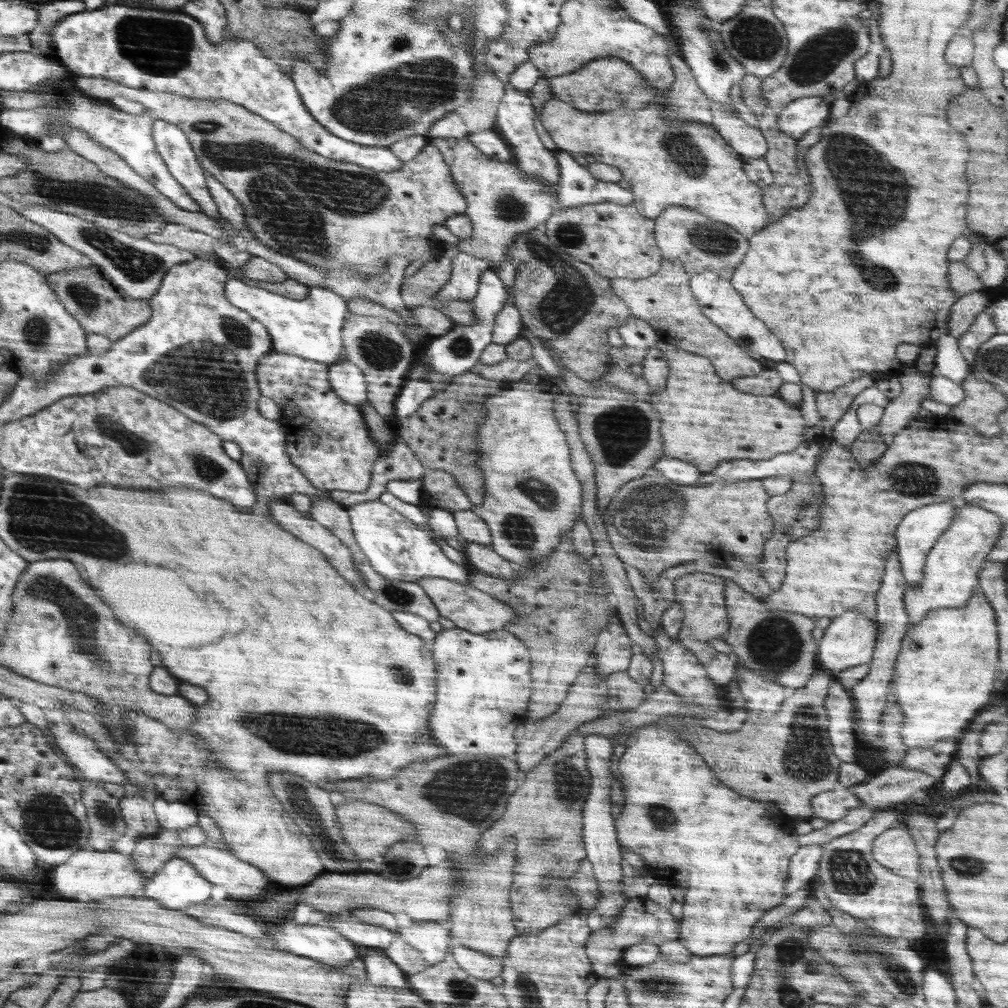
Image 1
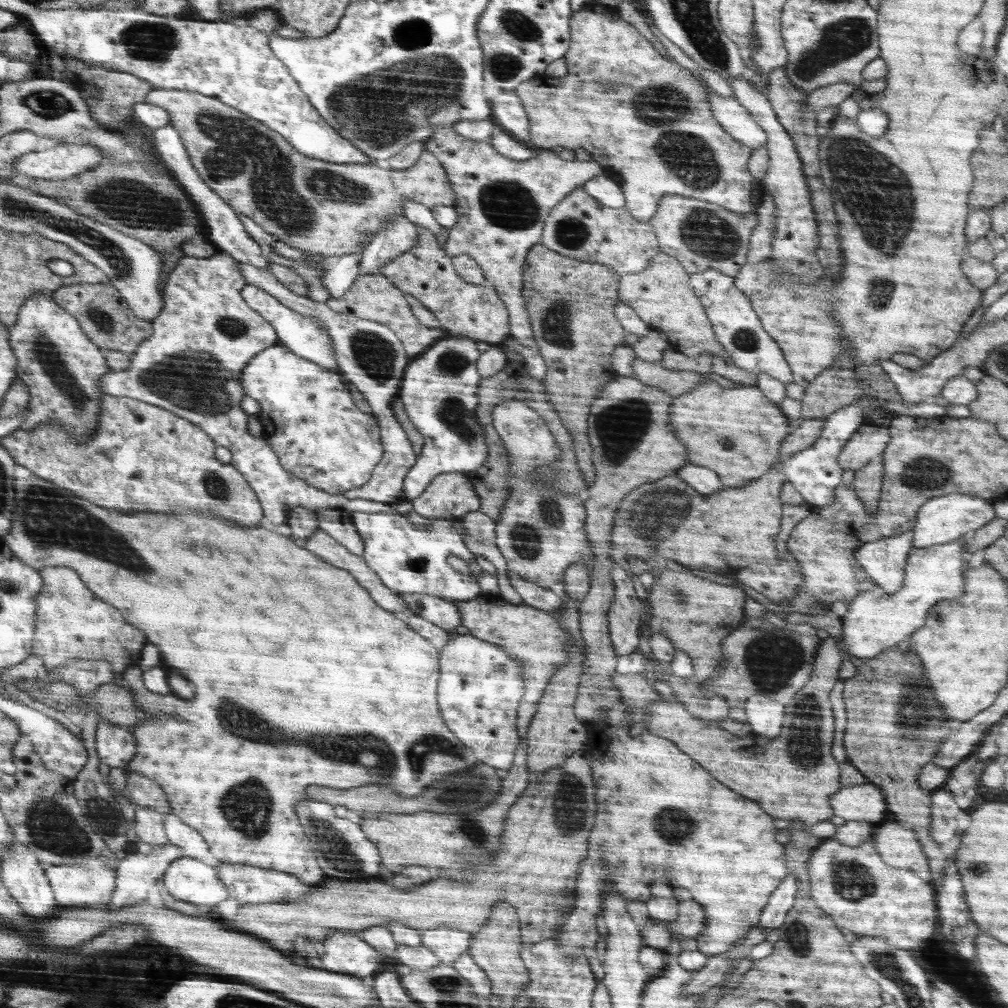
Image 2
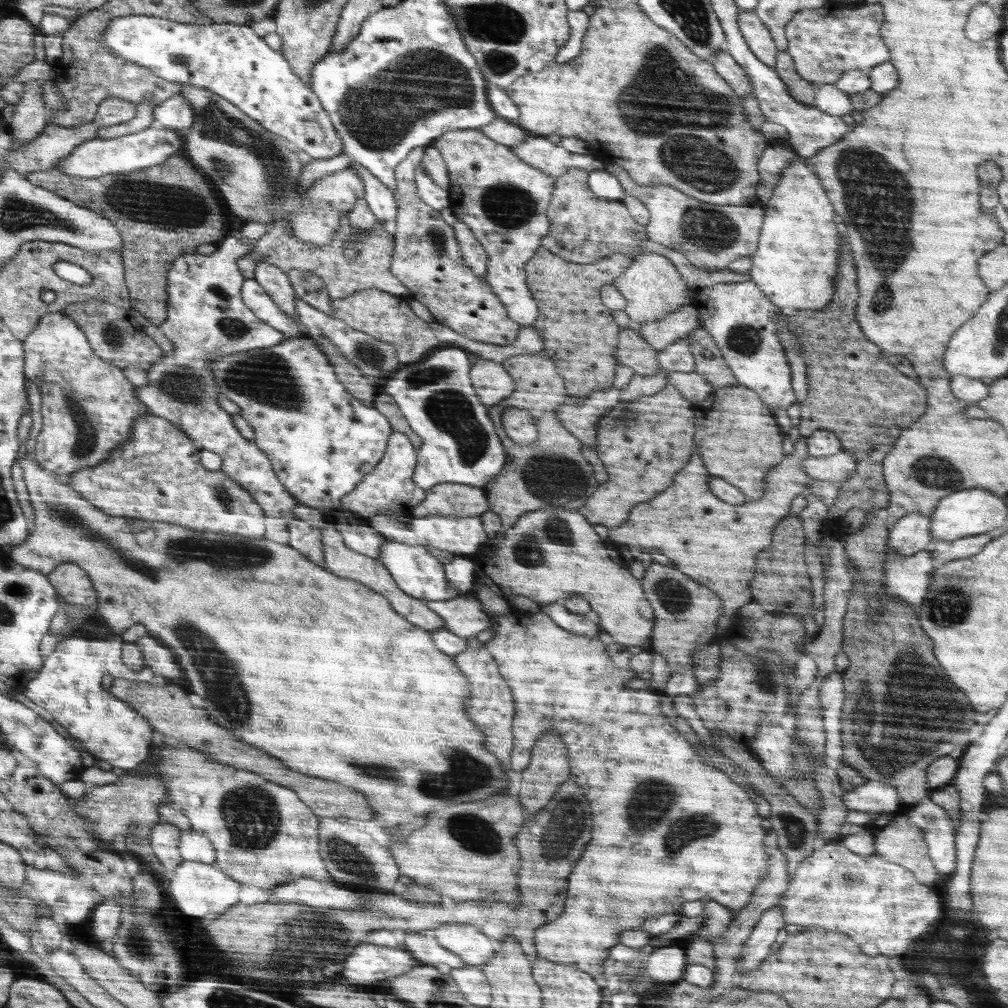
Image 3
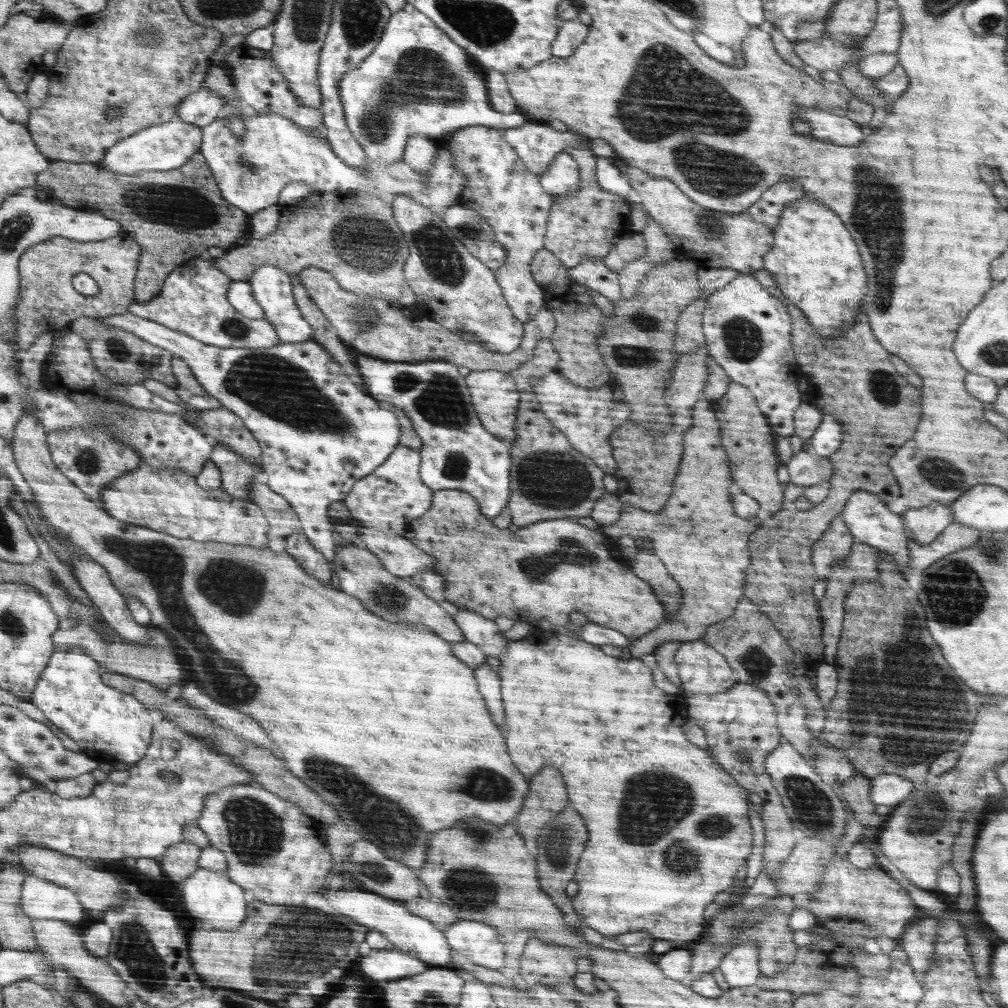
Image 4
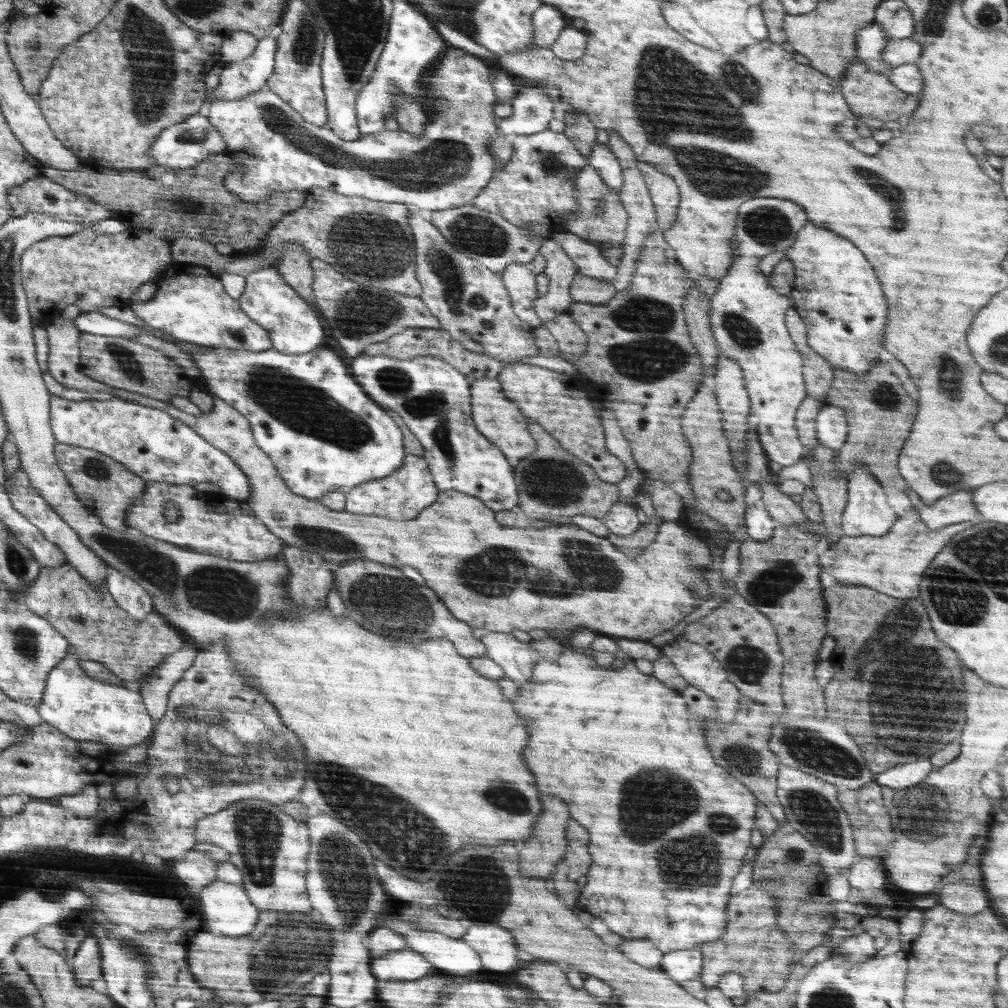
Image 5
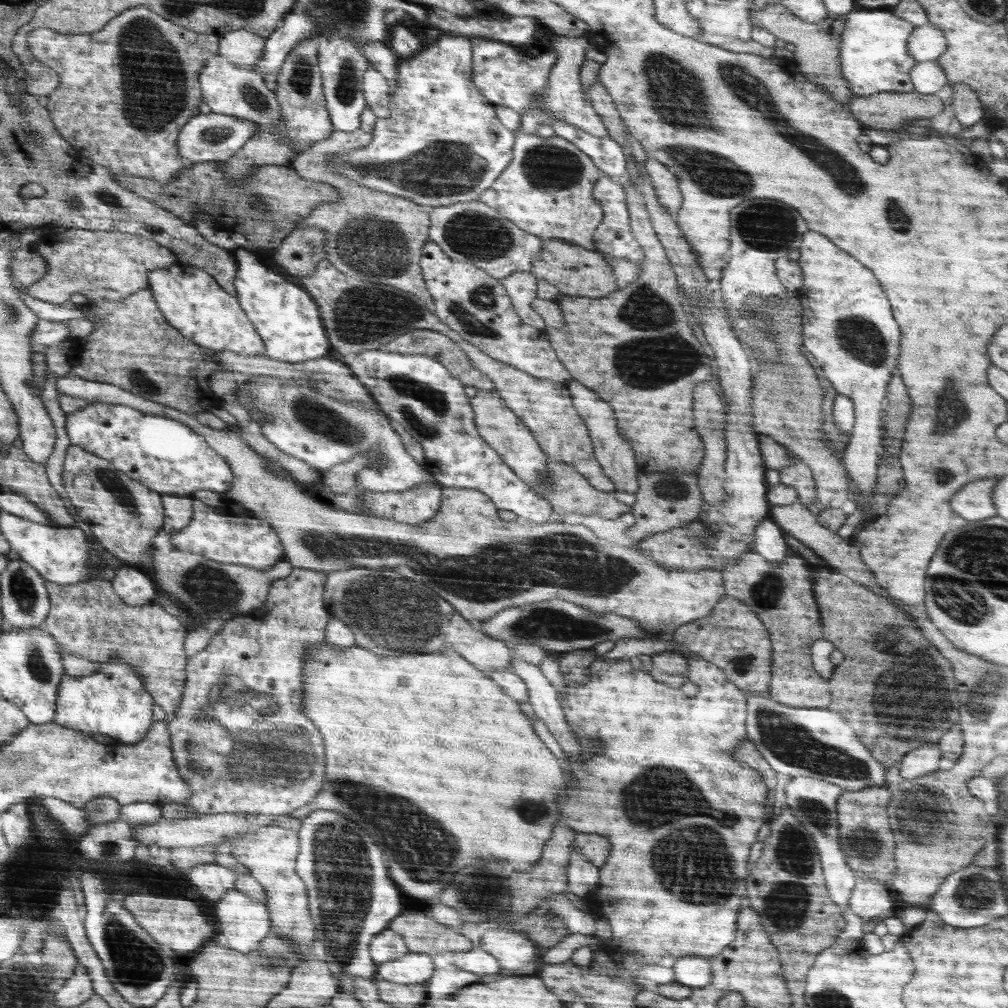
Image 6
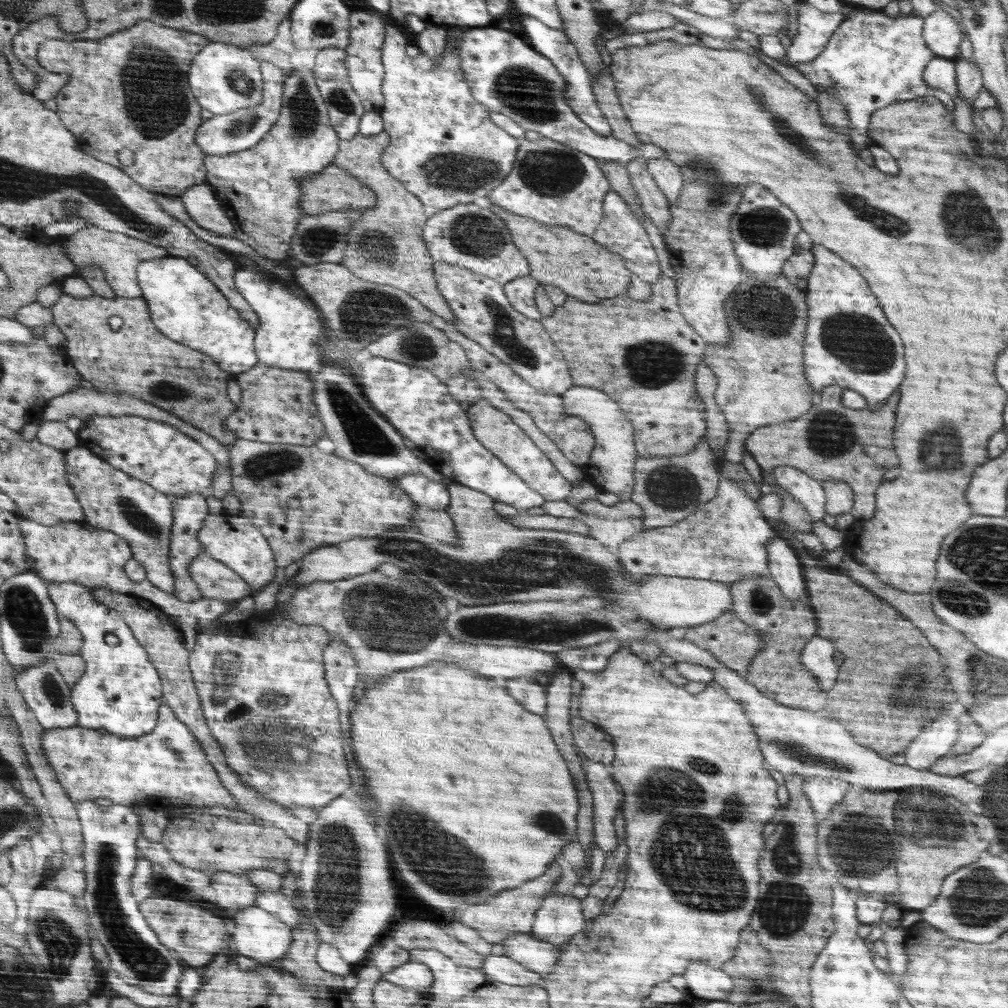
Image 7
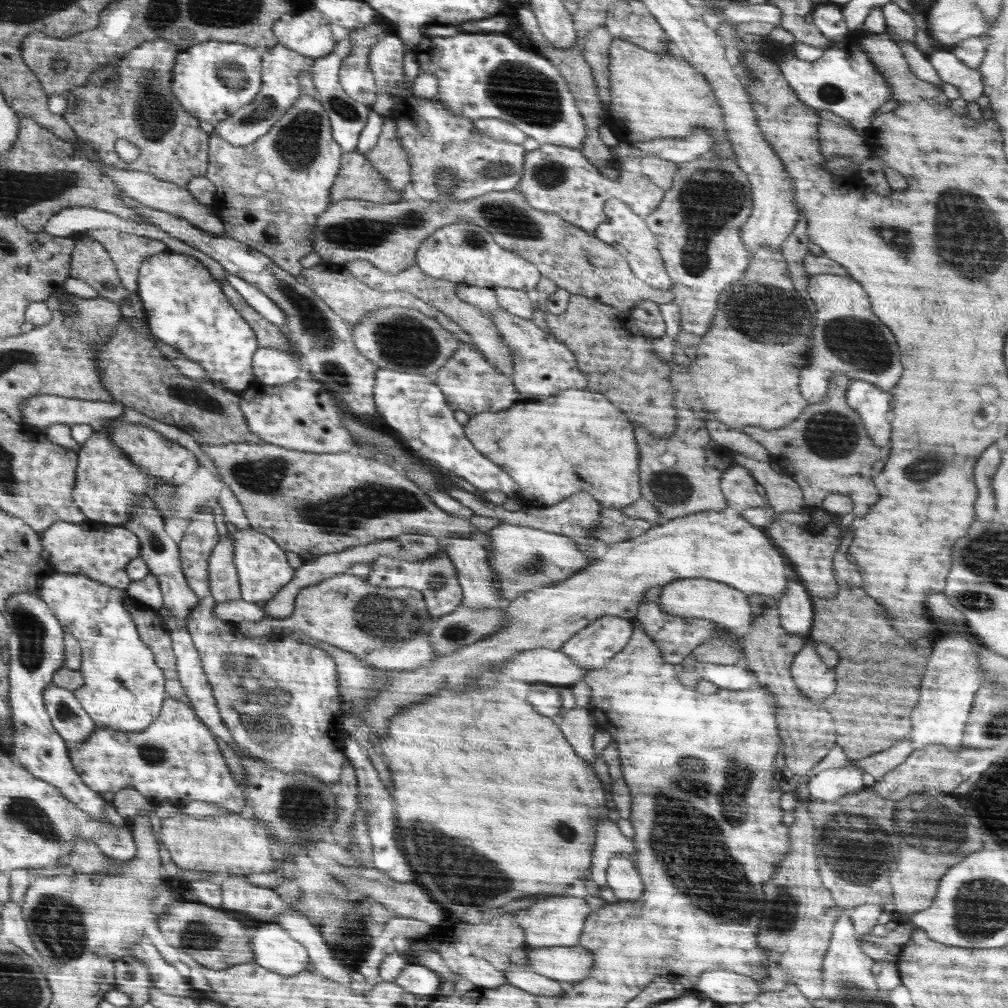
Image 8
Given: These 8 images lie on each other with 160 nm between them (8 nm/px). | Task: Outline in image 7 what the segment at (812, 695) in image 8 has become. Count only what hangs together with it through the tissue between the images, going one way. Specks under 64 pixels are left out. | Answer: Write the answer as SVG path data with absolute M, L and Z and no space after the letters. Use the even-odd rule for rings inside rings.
M818 634L805 644L801 652L803 667L812 673L818 686L824 690L830 690L834 686L836 674L839 673L839 666L832 662L834 656L833 644Z

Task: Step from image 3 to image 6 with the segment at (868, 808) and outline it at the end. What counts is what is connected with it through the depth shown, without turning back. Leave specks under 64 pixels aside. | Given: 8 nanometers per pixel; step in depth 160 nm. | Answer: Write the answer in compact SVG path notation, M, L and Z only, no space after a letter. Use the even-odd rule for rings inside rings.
M938 744L918 748L912 754L906 754L900 761L900 776L905 779L915 779L929 775L939 770L939 760L940 748L938 748Z

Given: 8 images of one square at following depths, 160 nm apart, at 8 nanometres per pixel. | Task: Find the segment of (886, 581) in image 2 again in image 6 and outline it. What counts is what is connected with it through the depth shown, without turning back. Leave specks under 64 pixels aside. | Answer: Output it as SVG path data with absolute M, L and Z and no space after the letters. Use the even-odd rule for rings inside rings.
M999 476L986 478L980 482L970 482L962 488L962 492L954 494L950 500L950 508L967 521L984 520L996 516L996 508L992 502L992 491L1000 480Z

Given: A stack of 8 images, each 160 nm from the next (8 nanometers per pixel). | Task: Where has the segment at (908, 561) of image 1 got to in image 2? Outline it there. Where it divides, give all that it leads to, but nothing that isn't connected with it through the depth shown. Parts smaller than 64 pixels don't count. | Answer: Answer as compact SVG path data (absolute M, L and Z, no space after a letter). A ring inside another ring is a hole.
M955 493L932 498L918 509L916 524L912 529L912 546L914 549L922 549L952 542L962 536L967 536L996 519L997 515L993 509L993 504L989 500L978 496Z

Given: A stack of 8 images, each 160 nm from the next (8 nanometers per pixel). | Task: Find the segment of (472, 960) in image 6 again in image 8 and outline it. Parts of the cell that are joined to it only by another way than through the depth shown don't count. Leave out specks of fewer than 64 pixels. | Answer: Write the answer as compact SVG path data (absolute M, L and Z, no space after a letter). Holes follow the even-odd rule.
M520 965L510 966L503 974L508 984L524 992L536 994L537 997L562 996L566 992L567 985L564 982L552 980Z

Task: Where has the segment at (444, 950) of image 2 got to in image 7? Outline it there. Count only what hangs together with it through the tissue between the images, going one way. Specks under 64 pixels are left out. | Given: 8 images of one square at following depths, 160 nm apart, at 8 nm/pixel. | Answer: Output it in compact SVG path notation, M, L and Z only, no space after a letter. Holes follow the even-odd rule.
M518 933L501 942L508 958L522 963L526 969L543 974L552 974L559 961L559 947L540 940L532 934Z

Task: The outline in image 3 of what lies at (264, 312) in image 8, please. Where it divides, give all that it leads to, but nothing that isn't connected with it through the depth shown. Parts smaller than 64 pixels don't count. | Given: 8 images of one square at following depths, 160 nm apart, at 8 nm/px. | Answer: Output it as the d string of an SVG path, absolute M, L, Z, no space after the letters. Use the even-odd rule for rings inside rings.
M258 261L254 279L260 283L260 286L264 287L268 296L272 297L276 304L304 330L303 324L297 320L295 311L296 292L286 271L272 263Z

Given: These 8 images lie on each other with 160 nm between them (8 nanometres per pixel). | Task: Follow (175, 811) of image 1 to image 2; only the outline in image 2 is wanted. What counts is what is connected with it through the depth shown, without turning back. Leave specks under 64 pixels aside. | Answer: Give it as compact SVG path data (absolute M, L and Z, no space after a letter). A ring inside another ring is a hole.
M170 809L163 814L163 825L166 827L167 839L180 847L184 856L204 858L209 852L208 843L199 830L188 826Z

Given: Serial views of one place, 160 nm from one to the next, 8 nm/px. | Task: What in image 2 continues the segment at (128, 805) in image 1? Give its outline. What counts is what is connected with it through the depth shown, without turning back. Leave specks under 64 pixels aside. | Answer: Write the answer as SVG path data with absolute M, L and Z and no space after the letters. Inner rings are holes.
M136 806L133 830L134 836L142 845L163 847L169 841L166 827L163 825L163 814L150 807Z

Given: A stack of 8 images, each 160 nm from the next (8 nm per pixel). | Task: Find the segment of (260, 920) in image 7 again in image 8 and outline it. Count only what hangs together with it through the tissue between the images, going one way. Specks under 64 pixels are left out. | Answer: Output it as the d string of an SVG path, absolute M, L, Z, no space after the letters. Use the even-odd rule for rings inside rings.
M261 922L255 928L251 949L255 965L284 976L302 974L310 961L307 947L293 939L278 922Z

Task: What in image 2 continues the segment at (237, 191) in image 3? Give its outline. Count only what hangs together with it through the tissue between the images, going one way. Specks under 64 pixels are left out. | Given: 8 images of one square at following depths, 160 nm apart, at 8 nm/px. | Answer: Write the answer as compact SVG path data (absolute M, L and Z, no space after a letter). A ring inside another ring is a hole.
M156 89L147 94L145 102L167 109L171 125L179 131L187 148L188 158L204 182L212 186L224 202L257 222L280 242L307 254L331 258L359 252L361 244L370 243L387 220L397 214L404 215L405 198L423 203L431 210L437 206L452 207L457 202L446 168L427 149L419 161L406 170L392 170L376 164L336 164L301 154L268 125L208 95L188 90Z

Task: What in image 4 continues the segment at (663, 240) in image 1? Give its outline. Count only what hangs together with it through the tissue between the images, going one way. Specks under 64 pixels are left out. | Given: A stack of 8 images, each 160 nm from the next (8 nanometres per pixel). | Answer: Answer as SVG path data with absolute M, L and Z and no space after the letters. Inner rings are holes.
M628 167L624 175L643 210L657 222L674 248L688 262L695 262L702 269L733 268L746 276L763 269L763 258L774 242L773 234L769 234L766 225L754 222L746 212L726 214L710 209L708 216L708 209L689 199L674 181L654 178L642 168Z

